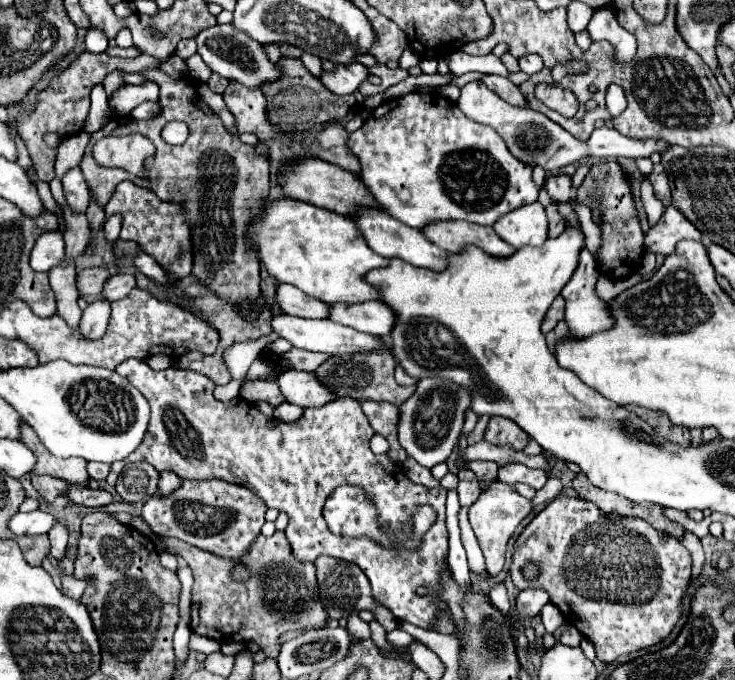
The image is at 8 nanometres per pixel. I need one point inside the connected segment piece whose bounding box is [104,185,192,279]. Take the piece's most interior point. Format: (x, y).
(158, 227)

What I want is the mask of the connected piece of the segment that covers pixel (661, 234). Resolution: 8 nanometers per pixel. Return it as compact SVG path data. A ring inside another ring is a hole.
M668 207L658 221L656 229L650 229L646 233L644 245L652 253L660 253L664 257L672 255L676 249L678 241L692 239L692 241L702 241L702 233L676 209Z

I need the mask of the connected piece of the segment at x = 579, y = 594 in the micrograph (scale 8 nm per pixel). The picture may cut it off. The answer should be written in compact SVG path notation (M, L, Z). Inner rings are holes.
M556 497L518 535L510 577L518 589L528 589L530 585L542 587L550 595L550 601L560 609L564 619L594 643L596 657L602 663L612 663L624 653L656 645L668 637L680 615L678 603L684 589L688 587L690 567L690 551L674 537L650 527L646 521L604 515L594 503L584 499ZM528 561L538 563L542 569L540 577L532 583L526 581L520 573Z

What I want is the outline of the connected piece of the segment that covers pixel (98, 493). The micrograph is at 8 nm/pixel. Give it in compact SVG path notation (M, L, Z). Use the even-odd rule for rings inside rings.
M74 485L66 493L68 493L68 497L74 503L86 505L86 507L104 507L104 505L114 501L114 497L108 491L104 491L104 489L90 489L90 487L82 487L82 485Z

